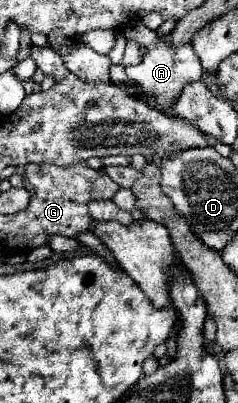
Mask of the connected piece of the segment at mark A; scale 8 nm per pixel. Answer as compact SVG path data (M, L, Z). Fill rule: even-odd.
M133 21L125 27L125 37L136 41L141 46L149 49L145 59L141 61L141 65L135 65L135 67L127 67L127 77L137 81L143 89L143 95L147 97L147 105L151 109L157 109L161 113L167 113L177 97L181 95L181 89L187 85L187 83L193 83L193 81L199 81L201 75L203 75L203 69L201 69L201 61L199 57L193 53L193 47L191 43L187 45L181 45L181 47L171 47L167 45L163 39L165 37L157 37L155 31L151 29L141 29L141 21Z

